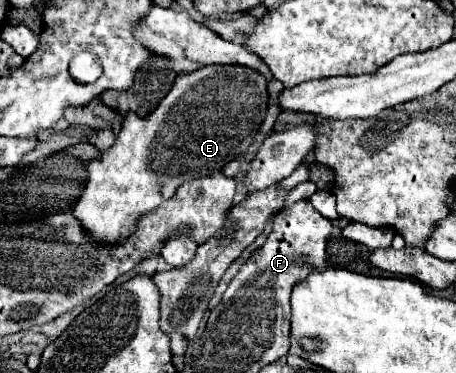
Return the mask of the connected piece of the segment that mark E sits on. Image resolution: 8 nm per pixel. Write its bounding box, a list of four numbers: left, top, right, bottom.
[74,65,268,243]

